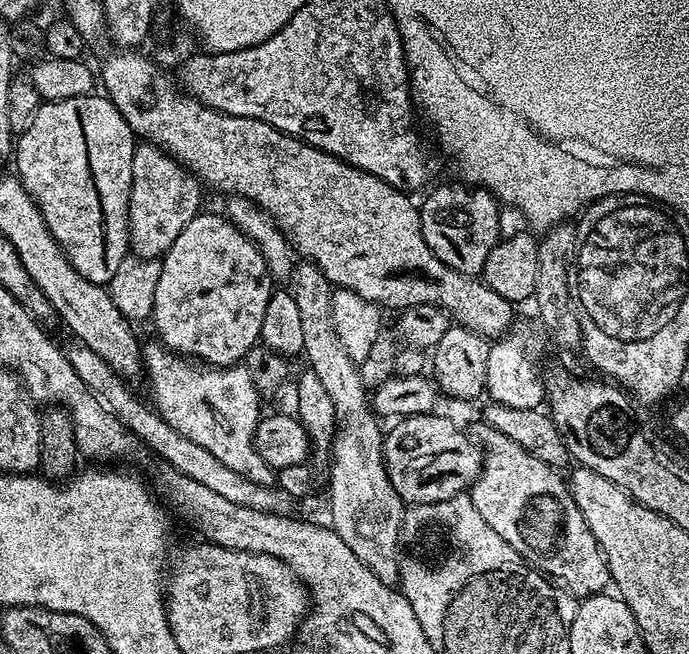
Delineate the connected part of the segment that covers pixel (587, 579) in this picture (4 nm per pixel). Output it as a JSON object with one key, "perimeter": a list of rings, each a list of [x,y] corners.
{"perimeter":[[[493,430],[485,433],[482,467],[470,486],[470,495],[478,514],[486,518],[486,526],[506,538],[523,560],[559,582],[573,597],[603,593],[610,584],[608,564],[582,510],[578,510],[578,502],[574,502],[569,481],[506,434]]]}

